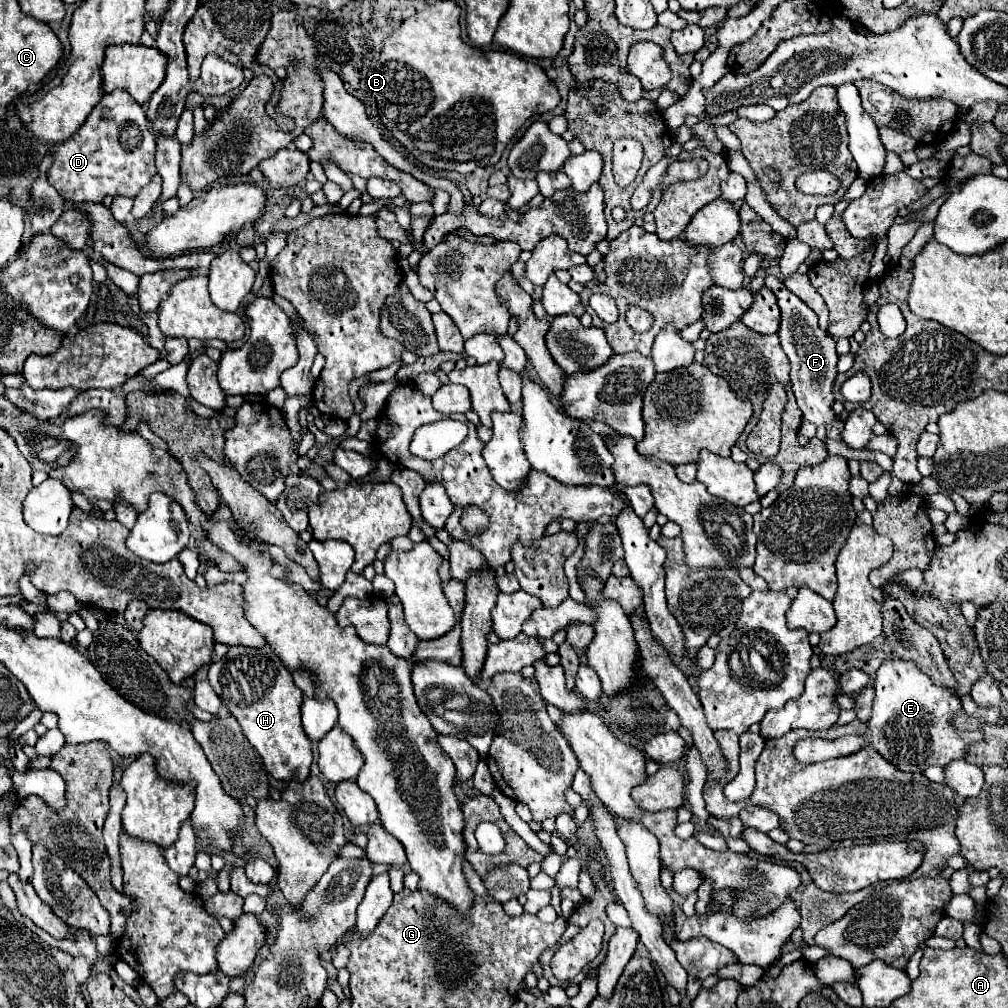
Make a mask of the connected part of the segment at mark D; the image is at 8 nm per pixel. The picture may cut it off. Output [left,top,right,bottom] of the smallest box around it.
[48,94,156,202]

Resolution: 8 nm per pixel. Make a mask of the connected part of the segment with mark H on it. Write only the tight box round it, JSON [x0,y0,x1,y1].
[208,646,312,782]

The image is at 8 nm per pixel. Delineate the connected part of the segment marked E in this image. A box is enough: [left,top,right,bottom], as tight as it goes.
[794,660,980,772]

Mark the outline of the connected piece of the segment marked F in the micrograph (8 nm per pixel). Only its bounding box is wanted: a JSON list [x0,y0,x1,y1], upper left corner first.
[766,276,838,426]

